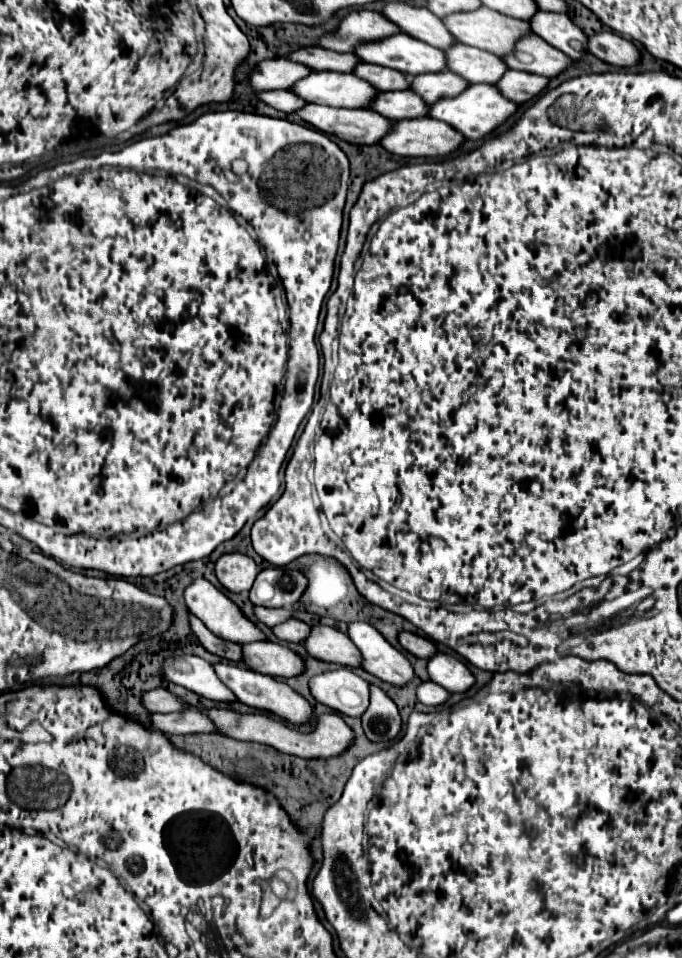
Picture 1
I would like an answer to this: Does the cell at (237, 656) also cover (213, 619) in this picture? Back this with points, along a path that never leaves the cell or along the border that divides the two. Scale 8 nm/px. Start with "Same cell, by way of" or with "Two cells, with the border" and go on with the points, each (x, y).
Two cells, with the border (190, 614), (197, 616), (219, 638), (242, 645)

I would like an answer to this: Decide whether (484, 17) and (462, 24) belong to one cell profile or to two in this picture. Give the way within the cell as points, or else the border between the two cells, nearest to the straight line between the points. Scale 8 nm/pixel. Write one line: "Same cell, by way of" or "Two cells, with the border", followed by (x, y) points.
Same cell, by way of (474, 27)

